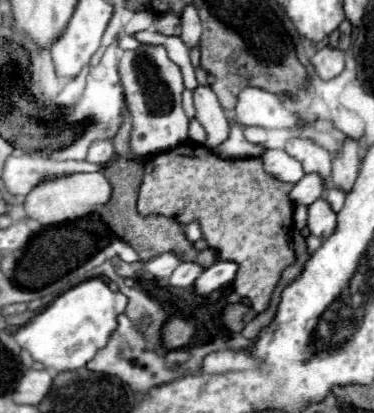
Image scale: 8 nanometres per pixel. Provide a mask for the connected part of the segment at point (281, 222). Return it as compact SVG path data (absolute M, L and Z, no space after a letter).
M191 140L181 146L169 150L167 154L157 154L147 162L147 170L143 174L143 184L139 190L137 210L139 214L163 214L177 216L179 222L187 224L195 218L201 224L203 238L211 248L217 250L221 260L233 260L239 264L237 276L233 280L233 290L247 298L255 312L263 312L269 308L273 290L287 266L295 262L295 250L289 246L287 230L293 226L293 202L289 200L293 184L281 182L279 178L267 174L263 170L261 158L243 158L243 160L227 160L219 158L211 150Z

